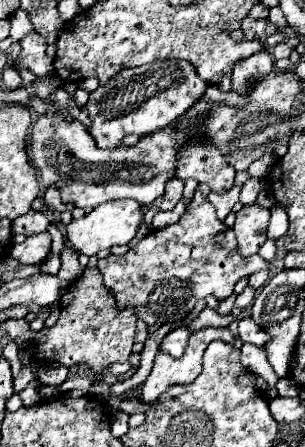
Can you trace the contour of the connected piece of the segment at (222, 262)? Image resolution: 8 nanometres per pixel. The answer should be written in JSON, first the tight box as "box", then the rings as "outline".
{"box":[98,190,268,324],"outline":[[[196,190],[182,218],[162,230],[152,230],[124,256],[106,256],[98,260],[98,270],[104,276],[104,286],[112,290],[116,308],[134,308],[144,324],[172,324],[174,318],[184,318],[198,300],[216,296],[224,300],[232,294],[234,284],[242,276],[250,276],[268,264],[256,254],[248,260],[236,252],[236,236],[232,228],[218,220],[214,206]]]}

